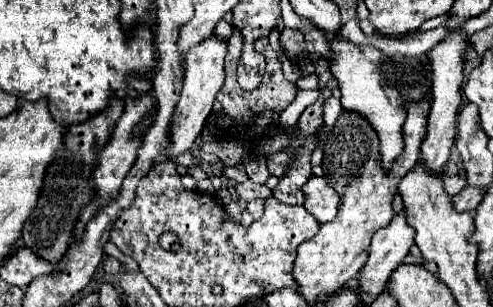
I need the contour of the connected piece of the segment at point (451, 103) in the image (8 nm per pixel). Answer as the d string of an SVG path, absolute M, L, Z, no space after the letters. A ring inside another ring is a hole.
M451 32L441 44L437 44L429 52L429 62L431 62L431 80L433 80L433 102L431 102L431 112L429 112L429 124L427 124L427 136L421 144L421 158L419 164L427 168L431 174L441 174L445 168L445 162L449 160L451 146L455 142L455 116L461 104L461 94L459 88L463 84L463 46L465 46L467 36L459 32Z

